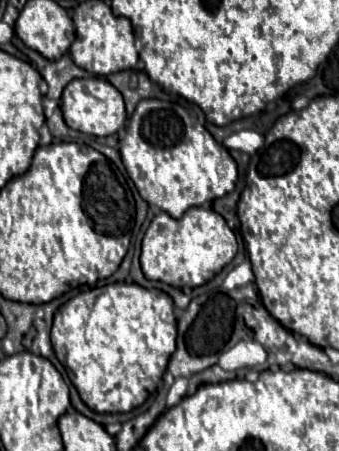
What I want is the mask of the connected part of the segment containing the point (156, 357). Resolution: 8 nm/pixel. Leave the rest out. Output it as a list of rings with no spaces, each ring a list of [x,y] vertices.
[[[109,283],[81,291],[55,313],[50,333],[55,355],[71,371],[69,379],[89,409],[125,413],[157,389],[175,351],[173,307],[173,299],[159,289]]]

